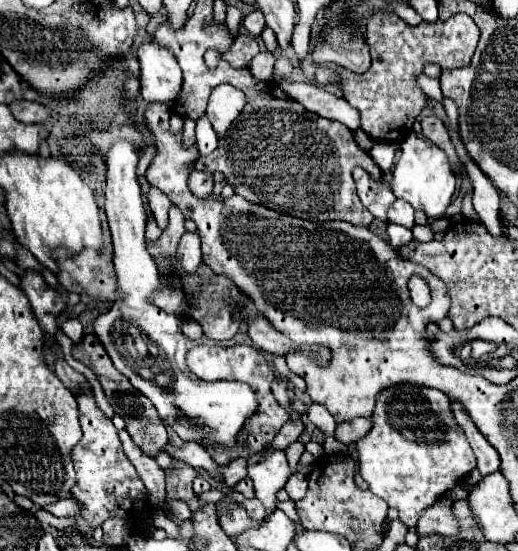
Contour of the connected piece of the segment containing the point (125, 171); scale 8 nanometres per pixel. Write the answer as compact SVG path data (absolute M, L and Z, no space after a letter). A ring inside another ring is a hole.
M119 140L107 154L105 158L107 162L107 188L105 188L105 214L107 214L107 222L111 228L111 236L113 236L113 246L115 246L115 270L117 270L117 278L119 278L119 290L125 294L123 300L117 300L107 312L103 312L95 322L93 322L93 332L95 336L101 340L101 344L105 346L113 366L143 394L147 396L153 406L157 408L159 416L179 434L189 432L191 428L191 436L195 438L195 442L209 446L209 444L235 444L235 438L239 434L239 430L243 428L245 420L257 410L257 400L253 390L243 384L243 382L205 382L205 380L197 380L197 376L193 376L189 372L189 368L185 366L185 354L187 354L187 338L181 334L181 318L163 312L161 308L153 306L147 302L147 296L159 286L159 274L155 268L153 258L149 256L149 252L145 250L145 222L147 222L147 208L143 206L143 198L141 198L141 188L137 182L137 162L139 162L139 154L133 150L133 146L127 140Z

